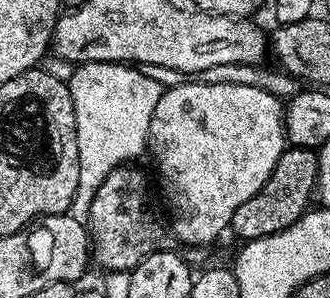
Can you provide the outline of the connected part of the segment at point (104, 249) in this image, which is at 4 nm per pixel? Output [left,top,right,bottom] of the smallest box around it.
[87,166,171,273]

